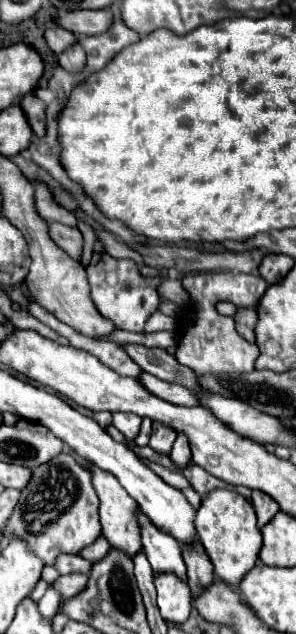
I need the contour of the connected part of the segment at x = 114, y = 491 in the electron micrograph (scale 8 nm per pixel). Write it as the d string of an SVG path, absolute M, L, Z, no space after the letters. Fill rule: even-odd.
M96 465L90 467L90 475L92 475L92 485L100 497L100 523L102 523L102 535L110 541L112 547L120 547L120 551L128 553L130 557L136 555L136 551L142 547L140 543L140 523L138 521L138 503L134 503L134 499L124 493L124 487L118 483L118 479L110 473L104 471Z

